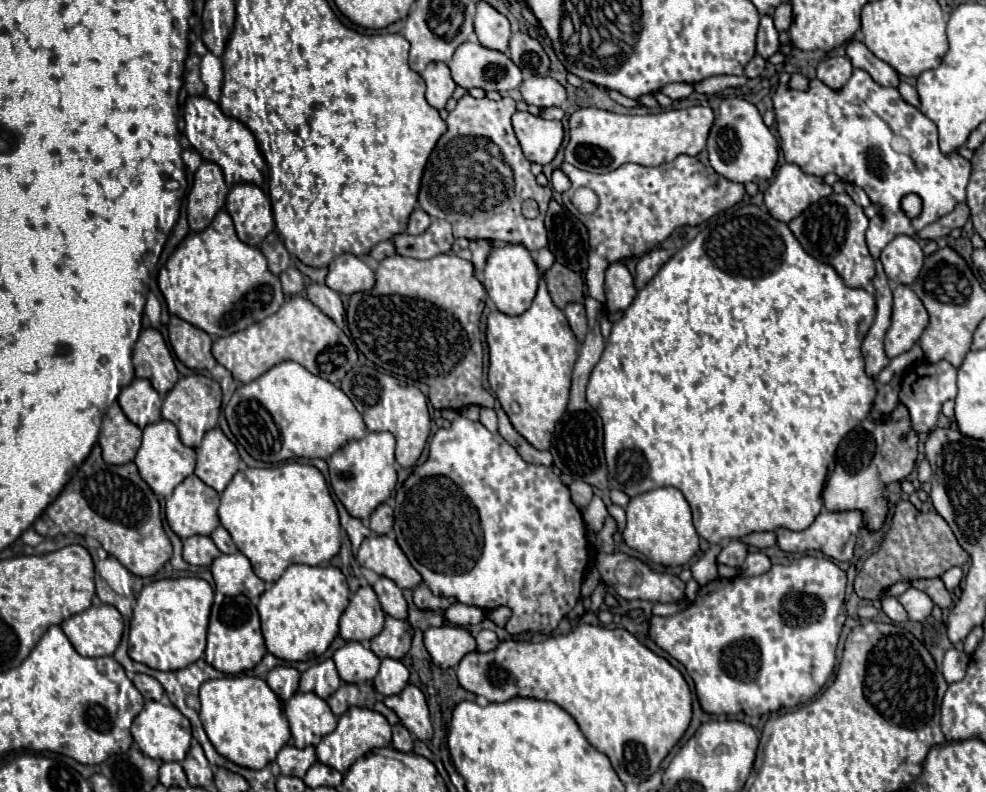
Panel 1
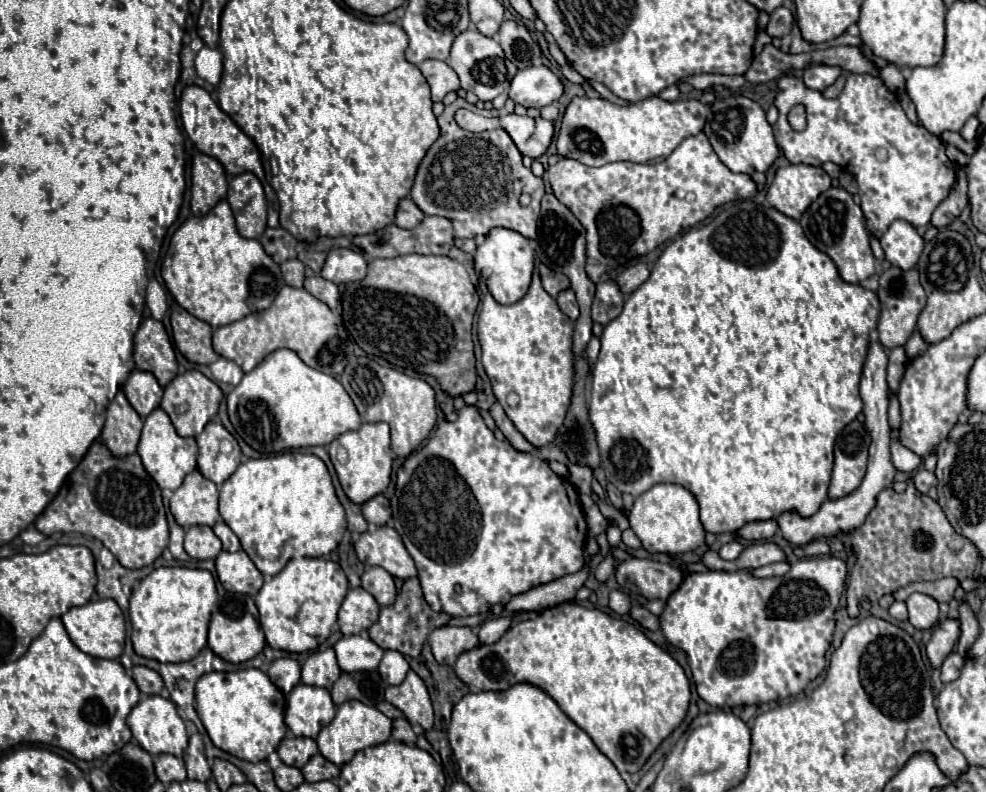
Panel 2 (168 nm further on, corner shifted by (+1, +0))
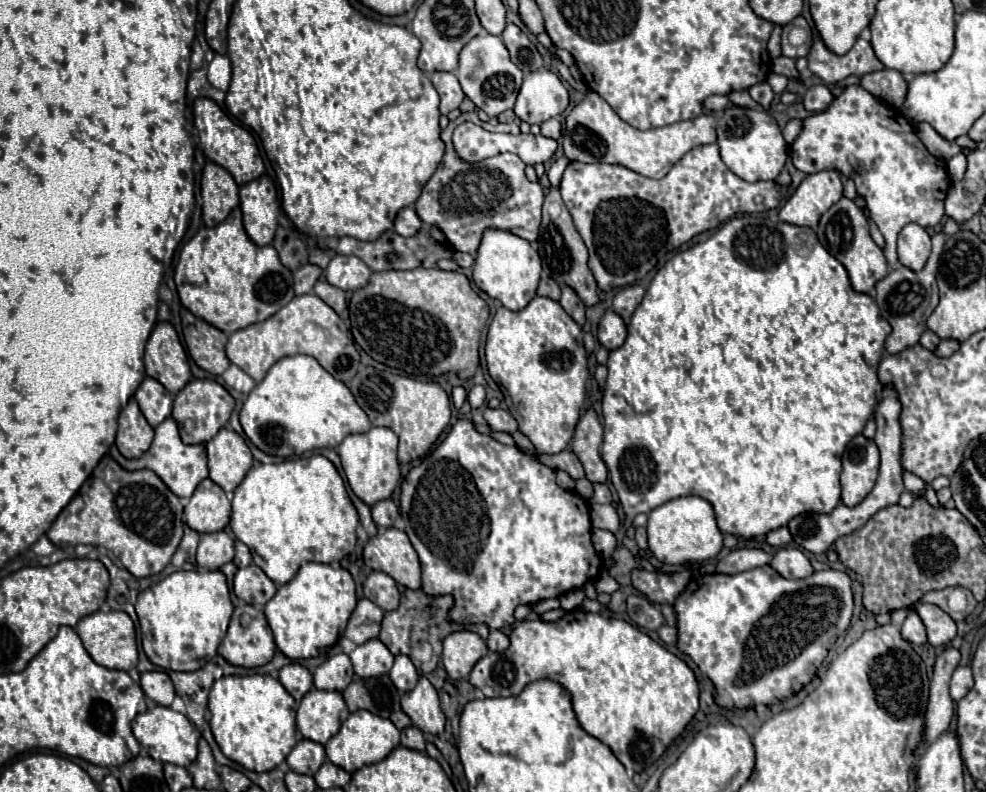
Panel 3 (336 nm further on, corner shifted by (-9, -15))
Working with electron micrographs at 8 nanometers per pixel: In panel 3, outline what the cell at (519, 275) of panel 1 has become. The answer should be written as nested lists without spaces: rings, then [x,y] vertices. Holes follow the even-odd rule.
[[[486,231],[482,245],[474,261],[474,283],[488,293],[492,299],[498,299],[510,311],[522,311],[530,299],[536,297],[540,281],[540,255],[530,247],[526,239],[512,235],[510,231]]]

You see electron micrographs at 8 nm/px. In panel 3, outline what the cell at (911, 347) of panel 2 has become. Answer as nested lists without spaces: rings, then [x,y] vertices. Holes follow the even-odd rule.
[[[944,339],[944,341],[934,349],[934,355],[936,355],[936,357],[950,357],[958,347],[960,347],[960,343],[958,343],[958,341]]]

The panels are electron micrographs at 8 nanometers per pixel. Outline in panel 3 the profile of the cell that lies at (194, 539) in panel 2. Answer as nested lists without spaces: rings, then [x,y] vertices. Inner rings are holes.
[[[204,533],[200,537],[200,545],[196,551],[196,565],[198,569],[220,569],[224,563],[230,563],[234,559],[234,543],[224,533]]]

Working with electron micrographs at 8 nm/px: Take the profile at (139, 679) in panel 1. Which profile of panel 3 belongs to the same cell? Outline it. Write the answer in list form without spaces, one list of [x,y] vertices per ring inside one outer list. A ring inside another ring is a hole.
[[[150,671],[150,673],[142,673],[140,677],[140,687],[146,693],[148,699],[152,699],[156,705],[164,705],[168,707],[176,693],[174,693],[174,685],[168,677],[168,673],[164,671]]]

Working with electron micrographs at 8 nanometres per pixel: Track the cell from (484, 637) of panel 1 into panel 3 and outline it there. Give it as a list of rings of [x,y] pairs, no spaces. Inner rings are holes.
[[[492,631],[486,645],[490,651],[506,651],[506,647],[510,647],[510,637],[504,631]]]

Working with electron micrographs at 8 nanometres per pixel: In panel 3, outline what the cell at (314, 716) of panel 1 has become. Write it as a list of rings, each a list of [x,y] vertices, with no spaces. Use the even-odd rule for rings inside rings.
[[[310,689],[296,711],[296,727],[304,739],[324,745],[342,727],[346,715],[350,711],[338,691]]]

